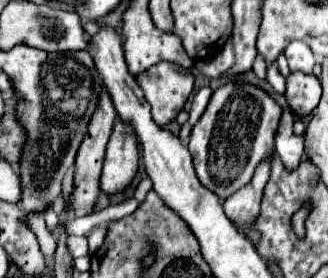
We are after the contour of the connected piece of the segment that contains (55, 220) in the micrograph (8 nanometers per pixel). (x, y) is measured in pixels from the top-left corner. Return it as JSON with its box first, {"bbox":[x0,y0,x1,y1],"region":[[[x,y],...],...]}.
{"bbox":[43,198,64,236],"region":[[[62,198],[57,199],[52,204],[48,204],[43,211],[47,230],[56,236],[56,226],[59,224],[59,213],[63,209],[64,201]]]}

